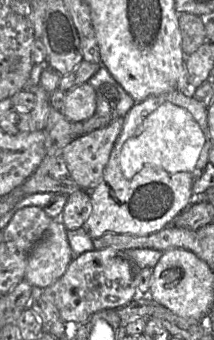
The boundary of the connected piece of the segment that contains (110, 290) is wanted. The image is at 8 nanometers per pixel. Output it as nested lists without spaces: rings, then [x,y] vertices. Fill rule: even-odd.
[[[107,247],[84,252],[72,259],[65,273],[43,289],[56,306],[61,319],[80,324],[104,309],[121,308],[138,296],[141,269],[124,250]]]

